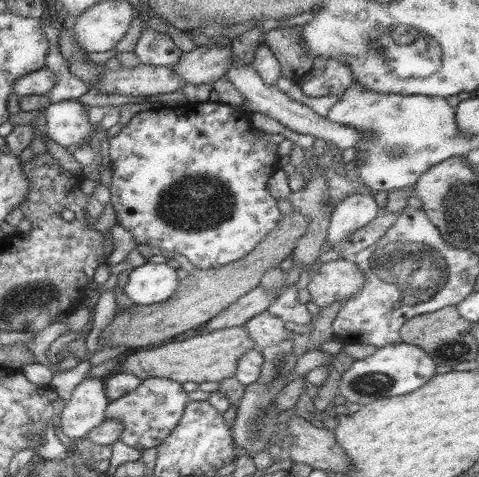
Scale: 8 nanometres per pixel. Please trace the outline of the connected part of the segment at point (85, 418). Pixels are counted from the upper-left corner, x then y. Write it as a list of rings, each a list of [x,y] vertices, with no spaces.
[[[89,378],[76,386],[61,414],[62,432],[72,440],[85,436],[106,420],[108,399],[105,378]]]

